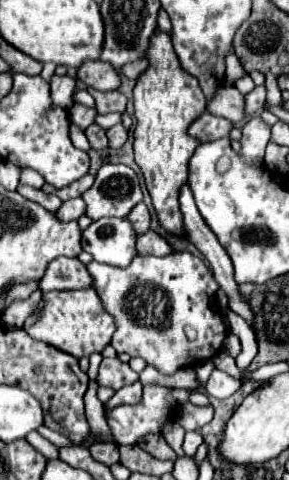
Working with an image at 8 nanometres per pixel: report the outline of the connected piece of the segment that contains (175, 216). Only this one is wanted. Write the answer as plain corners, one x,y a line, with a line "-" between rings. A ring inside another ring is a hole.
159,29
151,37
151,47
145,53
149,61
149,69
137,79
135,85
135,163
139,165
147,191
151,195
153,209
157,213
159,225
181,239
187,239
187,231
183,227
183,215
179,209
179,191
187,183
187,163
201,145
201,141
193,139
187,131
193,121
199,119
203,109
207,107
207,99
199,87
197,77
189,75
181,69
179,59
173,51
171,37
161,33

